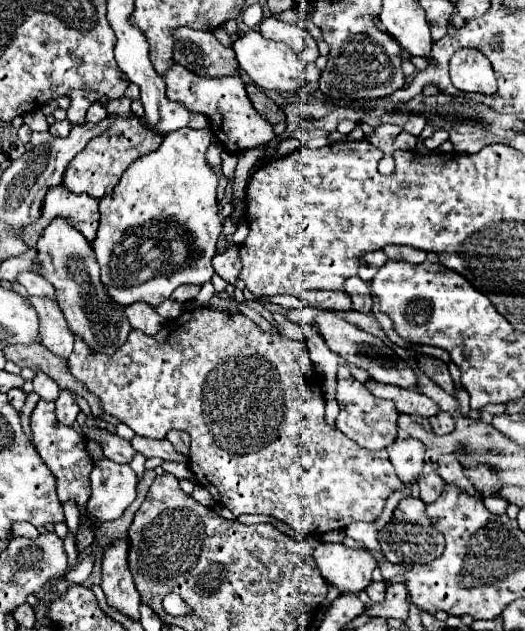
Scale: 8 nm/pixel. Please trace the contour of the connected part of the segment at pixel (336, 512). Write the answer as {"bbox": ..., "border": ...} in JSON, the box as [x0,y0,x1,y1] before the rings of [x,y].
{"bbox":[69,308,403,534],"border":[[[189,308],[179,318],[167,320],[155,336],[147,336],[141,330],[131,330],[127,342],[119,350],[115,350],[113,356],[93,352],[83,342],[83,338],[79,338],[77,334],[73,334],[73,338],[75,338],[75,350],[69,356],[69,370],[77,382],[81,382],[91,394],[95,394],[99,398],[101,410],[105,414],[119,418],[127,426],[131,426],[135,430],[135,434],[147,436],[147,438],[167,436],[169,430],[189,432],[189,436],[191,436],[189,468],[195,474],[195,480],[199,482],[199,486],[205,486],[211,492],[211,496],[217,500],[217,504],[229,508],[235,516],[269,514],[273,518],[283,520],[285,524],[295,528],[299,534],[325,534],[331,530],[345,530],[345,526],[349,526],[353,522],[375,522],[379,518],[387,498],[393,492],[403,490],[403,482],[399,482],[385,450],[379,450],[379,452],[365,450],[365,448],[357,446],[355,442],[351,442],[343,432],[331,430],[325,424],[325,420],[323,420],[325,398],[323,398],[319,374],[315,372],[313,362],[309,360],[309,350],[307,350],[305,342],[295,342],[281,334],[267,334],[267,332],[259,330],[259,326],[243,314],[233,316],[229,312],[219,312],[219,310],[211,310],[211,308]]]}

